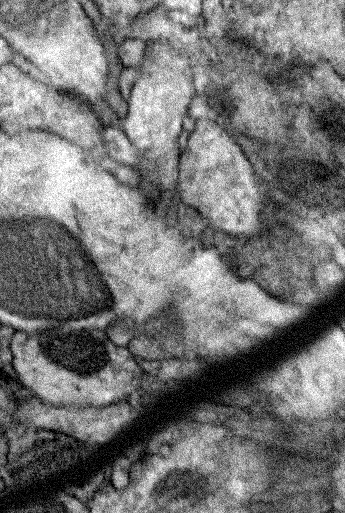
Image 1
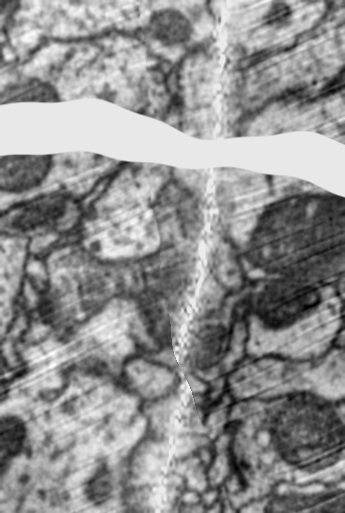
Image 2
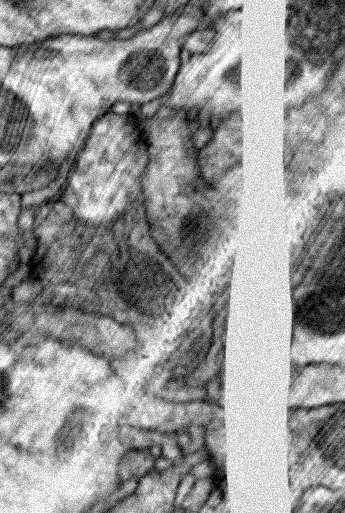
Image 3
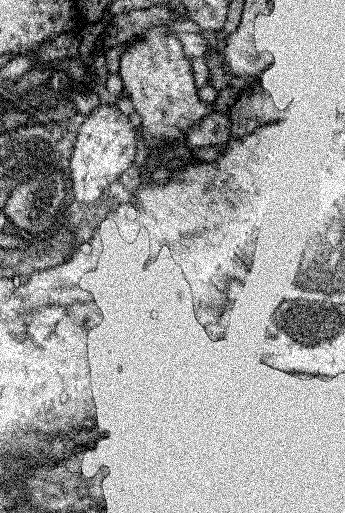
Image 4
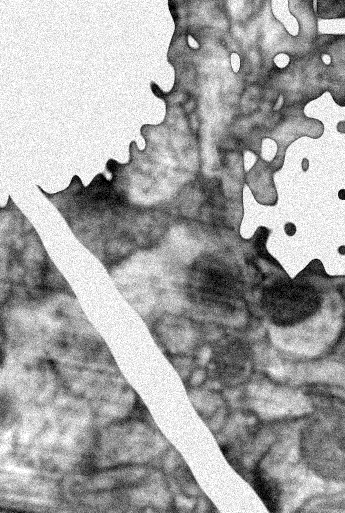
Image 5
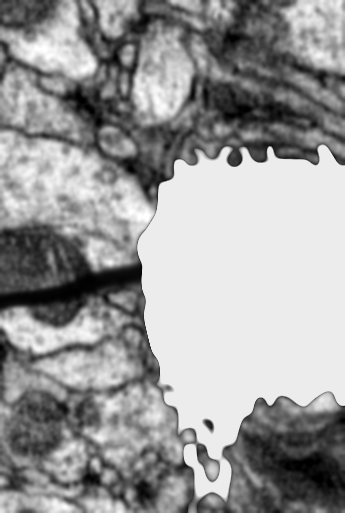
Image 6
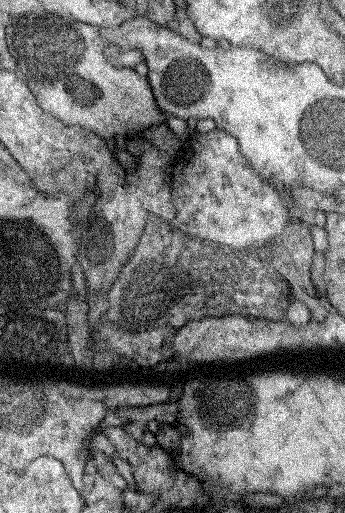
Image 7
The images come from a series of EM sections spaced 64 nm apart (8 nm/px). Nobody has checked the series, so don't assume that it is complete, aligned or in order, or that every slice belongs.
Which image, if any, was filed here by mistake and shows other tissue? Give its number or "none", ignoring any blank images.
none

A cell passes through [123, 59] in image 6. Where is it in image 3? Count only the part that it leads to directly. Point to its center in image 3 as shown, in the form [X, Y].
[195, 43]

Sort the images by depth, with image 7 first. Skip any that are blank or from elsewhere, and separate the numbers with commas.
7, 3, 2, 5, 1, 4, 6

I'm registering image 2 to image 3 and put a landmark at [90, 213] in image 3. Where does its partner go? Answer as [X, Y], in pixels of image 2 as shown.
[110, 255]

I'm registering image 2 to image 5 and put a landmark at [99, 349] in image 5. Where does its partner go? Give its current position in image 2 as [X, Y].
[108, 373]

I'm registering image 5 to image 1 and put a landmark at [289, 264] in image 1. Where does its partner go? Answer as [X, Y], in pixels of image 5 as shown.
[96, 232]

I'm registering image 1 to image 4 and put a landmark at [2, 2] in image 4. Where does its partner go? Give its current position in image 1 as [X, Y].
[314, 13]

